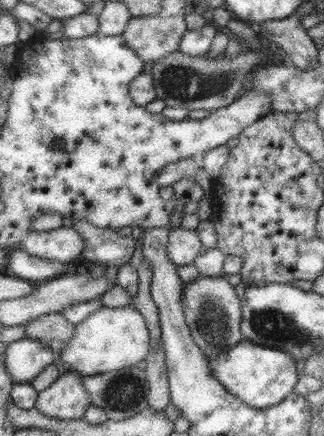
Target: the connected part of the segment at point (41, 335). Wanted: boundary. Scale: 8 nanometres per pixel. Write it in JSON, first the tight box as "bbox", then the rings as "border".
{"bbox":[23,313,73,355],"border":[[[48,313],[38,319],[32,319],[23,325],[24,338],[37,339],[55,355],[63,351],[68,338],[72,336],[73,327],[58,313]]]}

